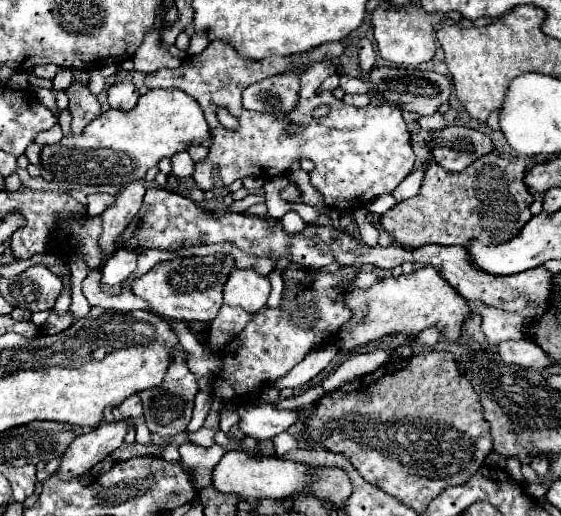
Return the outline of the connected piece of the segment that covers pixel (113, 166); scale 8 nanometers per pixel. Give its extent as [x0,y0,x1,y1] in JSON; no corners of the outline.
[41,87,211,185]

